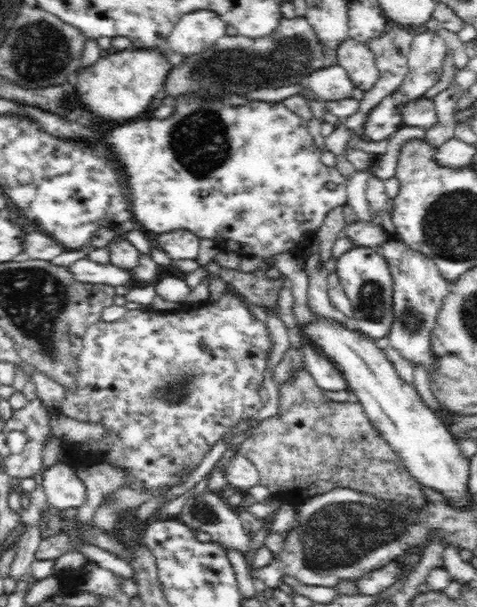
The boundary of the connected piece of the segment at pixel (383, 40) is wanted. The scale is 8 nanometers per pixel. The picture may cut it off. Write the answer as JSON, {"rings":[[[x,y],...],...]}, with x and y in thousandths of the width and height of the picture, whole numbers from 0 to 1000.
{"rings":[[[816,38],[811,44],[809,53],[801,59],[792,59],[788,66],[776,66],[771,72],[765,72],[786,92],[786,105],[797,120],[797,129],[774,150],[765,150],[763,160],[753,166],[751,185],[719,198],[719,204],[727,214],[742,217],[742,221],[759,217],[761,206],[767,204],[776,183],[839,143],[860,117],[855,114],[855,92],[860,91],[860,77],[866,63],[872,59],[872,51],[868,46],[847,46],[847,43],[822,38]]]}

